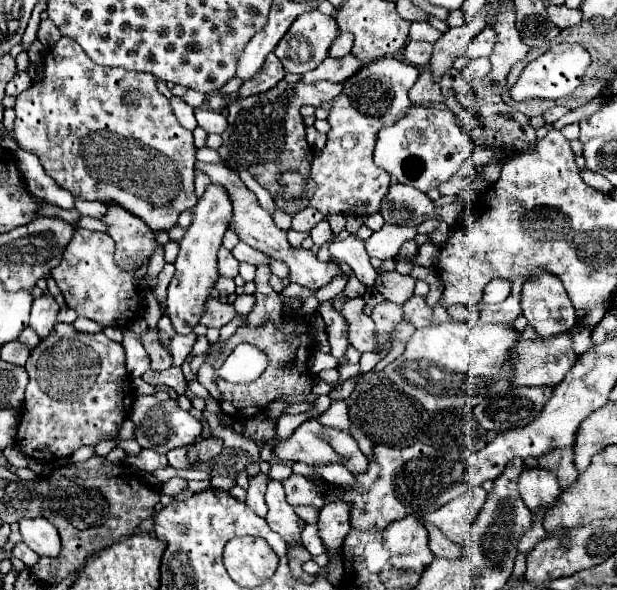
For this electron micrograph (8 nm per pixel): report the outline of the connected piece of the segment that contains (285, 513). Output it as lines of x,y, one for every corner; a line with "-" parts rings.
278,480
268,482
266,504
268,504
268,514
266,514
268,526
282,536
282,540
288,544
288,548
294,544
302,546
300,534
302,534
306,522
302,518
298,518
298,514
294,512
294,506
290,506
286,502
284,488

